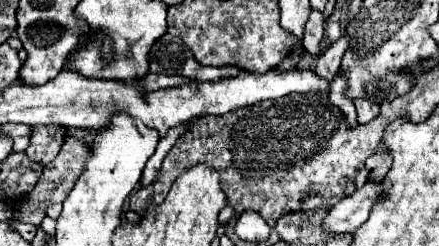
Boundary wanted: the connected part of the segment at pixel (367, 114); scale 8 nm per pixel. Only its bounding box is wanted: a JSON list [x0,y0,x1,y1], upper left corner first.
[355,99,379,123]

